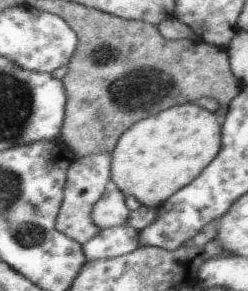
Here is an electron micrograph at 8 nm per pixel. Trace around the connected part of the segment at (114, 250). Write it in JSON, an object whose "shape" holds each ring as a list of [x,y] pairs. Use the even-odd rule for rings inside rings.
{"shape":[[[130,224],[100,229],[91,240],[82,245],[86,260],[110,259],[134,251],[139,248],[138,232],[139,230]]]}

